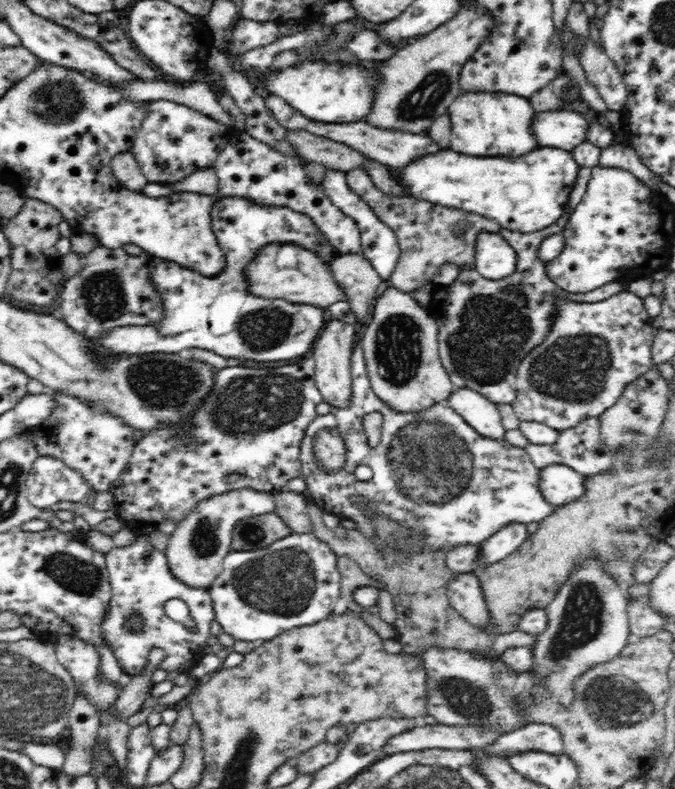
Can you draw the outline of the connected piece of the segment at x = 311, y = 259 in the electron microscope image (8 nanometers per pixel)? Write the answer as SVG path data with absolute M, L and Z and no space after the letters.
M268 245L245 268L245 272L247 290L257 297L282 298L294 304L311 304L324 310L334 303L347 301L342 287L334 280L330 266L320 256L298 245Z

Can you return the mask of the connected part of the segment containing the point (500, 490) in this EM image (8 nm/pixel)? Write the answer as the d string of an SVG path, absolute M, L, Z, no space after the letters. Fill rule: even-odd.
M356 346L353 348L353 354L351 356L352 362L352 394L351 394L351 403L348 407L345 407L344 410L339 410L339 408L331 408L330 414L326 416L317 416L314 418L311 426L308 426L308 429L305 430L304 438L302 439L300 445L300 460L302 463L302 474L304 474L304 481L308 485L308 493L310 501L312 504L320 507L323 511L331 512L336 517L353 520L356 523L357 529L368 538L374 538L376 536L376 527L378 527L377 520L382 517L382 519L390 519L396 522L403 522L409 530L413 532L423 532L425 536L425 544L432 548L433 550L443 550L445 553L448 550L452 550L454 546L460 546L464 544L480 545L487 538L490 538L493 534L496 534L503 526L511 525L512 523L522 523L528 524L529 522L543 521L548 515L551 515L555 510L556 506L550 504L542 495L540 491L540 474L538 467L532 463L529 454L525 449L516 447L508 441L498 441L498 439L489 439L484 438L482 435L476 433L451 407L447 407L445 404L436 404L432 408L428 408L424 413L420 414L399 414L395 410L387 407L387 404L384 401L380 401L380 398L376 397L375 392L372 391L371 382L368 377L368 372L366 370L366 363L363 356L363 349L361 346ZM372 412L380 412L384 416L384 423L381 429L381 436L379 444L371 448L368 445L368 439L366 437L366 431L364 431L364 426L362 418ZM324 429L336 429L336 433L340 435L344 447L346 447L346 462L342 468L338 470L326 470L322 468L315 459L315 448L314 448L314 439L317 437L317 434ZM361 464L370 466L373 472L371 480L367 482L360 482L356 479L354 470L358 468Z

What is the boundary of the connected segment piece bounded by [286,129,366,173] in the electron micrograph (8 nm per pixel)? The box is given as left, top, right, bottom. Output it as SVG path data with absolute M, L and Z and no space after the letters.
M287 130L286 139L291 148L307 162L320 164L330 170L348 172L362 166L366 157L346 144L316 136L304 130Z

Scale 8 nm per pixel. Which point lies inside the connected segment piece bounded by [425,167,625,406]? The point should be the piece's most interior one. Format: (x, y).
(486, 327)

